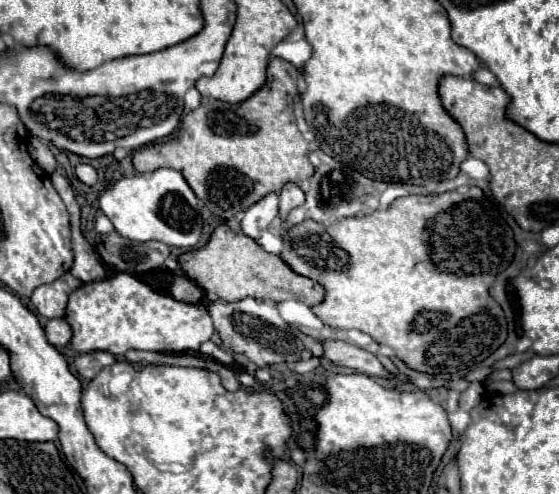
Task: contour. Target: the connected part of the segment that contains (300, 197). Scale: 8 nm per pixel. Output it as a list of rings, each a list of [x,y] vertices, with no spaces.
[[[288,182],[284,184],[282,192],[280,192],[280,218],[284,220],[284,216],[288,216],[288,212],[296,206],[304,204],[304,192],[298,184],[294,182]]]

